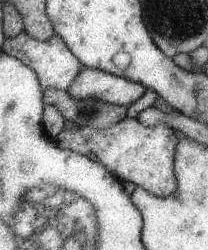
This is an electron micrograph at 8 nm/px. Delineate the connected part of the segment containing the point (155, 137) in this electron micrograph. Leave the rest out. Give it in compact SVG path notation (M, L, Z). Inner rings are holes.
M123 118L114 123L111 127L97 129L89 126L75 126L72 128L63 128L57 136L54 137L55 143L61 148L77 152L88 156L95 155L102 161L102 164L109 172L114 173L121 181L130 184L130 186L139 186L147 193L158 198L170 196L177 187L177 178L174 176L174 153L177 148L179 135L166 123L155 124L154 126L144 126L135 118Z

